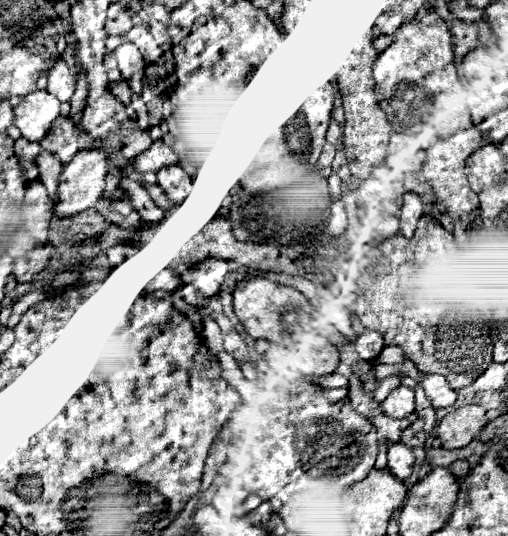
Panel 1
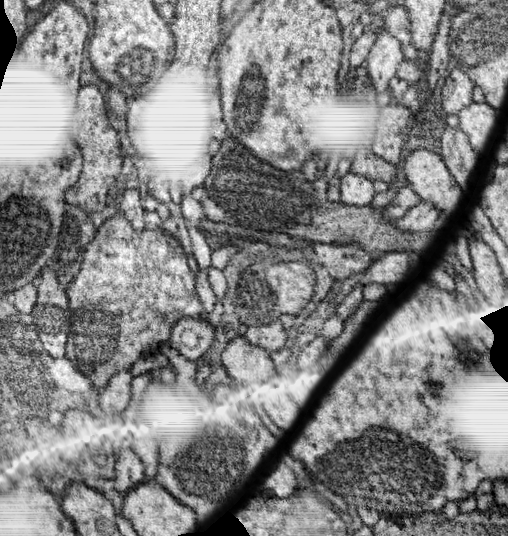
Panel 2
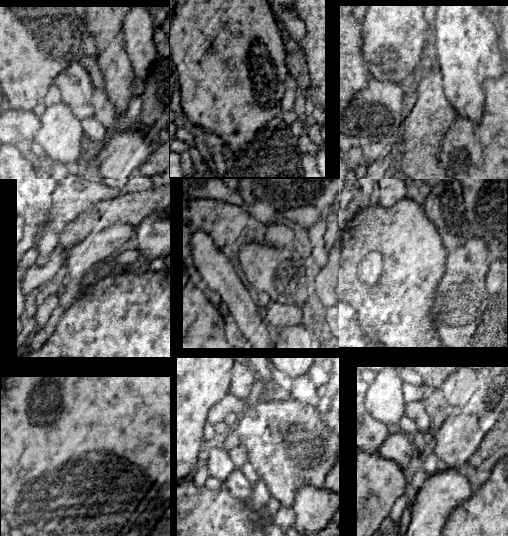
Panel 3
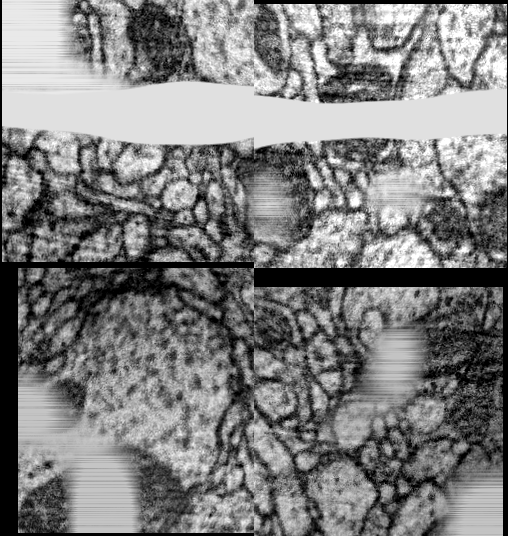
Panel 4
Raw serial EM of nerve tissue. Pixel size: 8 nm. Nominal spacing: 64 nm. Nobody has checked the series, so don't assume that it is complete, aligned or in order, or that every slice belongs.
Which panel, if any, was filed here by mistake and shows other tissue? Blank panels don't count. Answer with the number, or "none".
none

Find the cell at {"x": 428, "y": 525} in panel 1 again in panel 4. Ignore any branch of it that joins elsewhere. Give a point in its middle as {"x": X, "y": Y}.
{"x": 429, "y": 504}

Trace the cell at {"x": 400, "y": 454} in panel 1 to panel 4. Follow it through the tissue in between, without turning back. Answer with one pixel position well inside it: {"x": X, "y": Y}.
{"x": 368, "y": 457}

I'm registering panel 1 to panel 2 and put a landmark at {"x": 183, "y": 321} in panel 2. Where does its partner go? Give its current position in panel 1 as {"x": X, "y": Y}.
{"x": 375, "y": 329}

